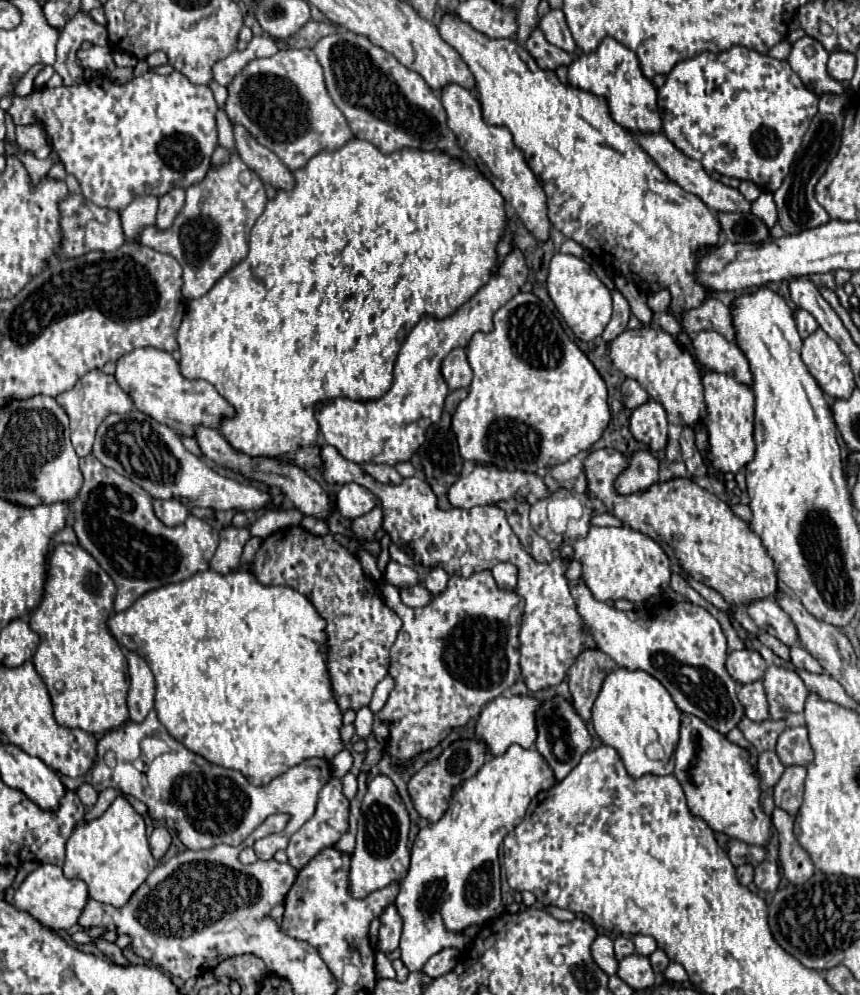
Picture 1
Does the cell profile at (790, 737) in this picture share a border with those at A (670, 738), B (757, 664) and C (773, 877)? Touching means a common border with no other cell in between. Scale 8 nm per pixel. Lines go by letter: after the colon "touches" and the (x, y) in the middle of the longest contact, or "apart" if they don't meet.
A: apart
B: apart
C: apart

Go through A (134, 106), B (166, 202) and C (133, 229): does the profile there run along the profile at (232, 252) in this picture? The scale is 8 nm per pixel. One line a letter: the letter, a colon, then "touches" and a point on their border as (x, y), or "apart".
A: touches (199, 182)
B: touches (175, 216)
C: touches (144, 228)

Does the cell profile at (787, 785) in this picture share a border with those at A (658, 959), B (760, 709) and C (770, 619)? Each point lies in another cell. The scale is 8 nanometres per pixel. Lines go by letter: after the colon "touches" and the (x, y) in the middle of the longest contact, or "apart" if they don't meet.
A: apart
B: apart
C: apart

